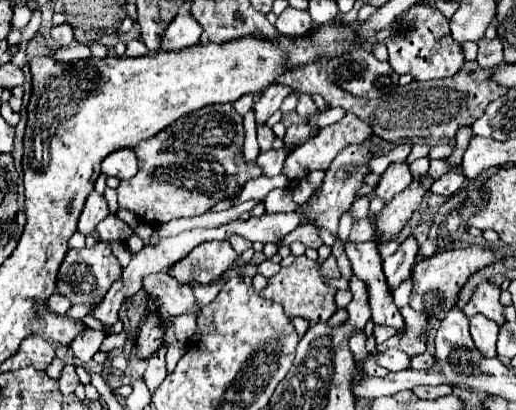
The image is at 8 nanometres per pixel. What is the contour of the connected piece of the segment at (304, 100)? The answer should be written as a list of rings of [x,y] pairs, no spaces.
[[[299,93],[299,103],[297,103],[297,109],[295,109],[301,117],[311,117],[317,113],[317,107],[313,103],[313,99],[307,95],[307,93]]]

